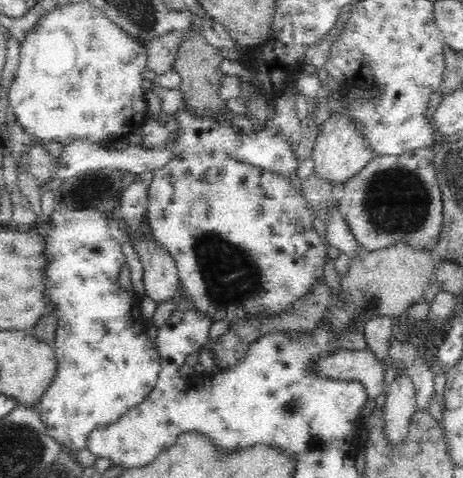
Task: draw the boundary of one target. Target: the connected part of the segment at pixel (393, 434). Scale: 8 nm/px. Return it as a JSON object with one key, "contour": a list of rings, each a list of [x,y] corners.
{"contour":[[[405,371],[390,384],[384,407],[387,437],[398,444],[404,438],[408,422],[418,408],[414,381]]]}

